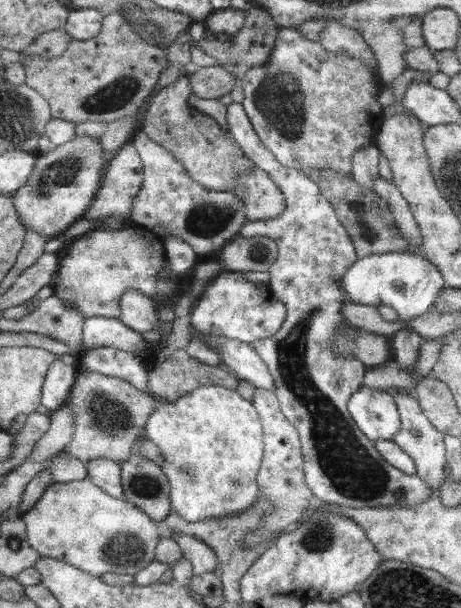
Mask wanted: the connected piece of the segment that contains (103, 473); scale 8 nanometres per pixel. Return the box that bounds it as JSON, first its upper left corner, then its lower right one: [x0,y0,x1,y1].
[86,459,124,499]

